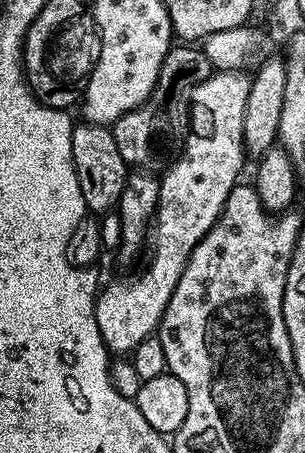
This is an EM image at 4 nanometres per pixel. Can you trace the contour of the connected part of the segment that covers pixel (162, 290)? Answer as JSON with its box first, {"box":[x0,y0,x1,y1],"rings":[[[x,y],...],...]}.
{"box":[95,70,250,354],"rings":[[[245,70],[214,71],[188,93],[189,124],[187,120],[187,131],[183,136],[185,149],[176,153],[175,159],[159,176],[157,211],[148,231],[149,261],[138,276],[109,284],[106,288],[104,285],[97,293],[95,318],[110,353],[132,354],[143,338],[156,333],[190,253],[207,230],[211,230],[231,190],[242,179],[241,167],[247,161],[243,110],[247,110],[250,79],[250,73]]]}

